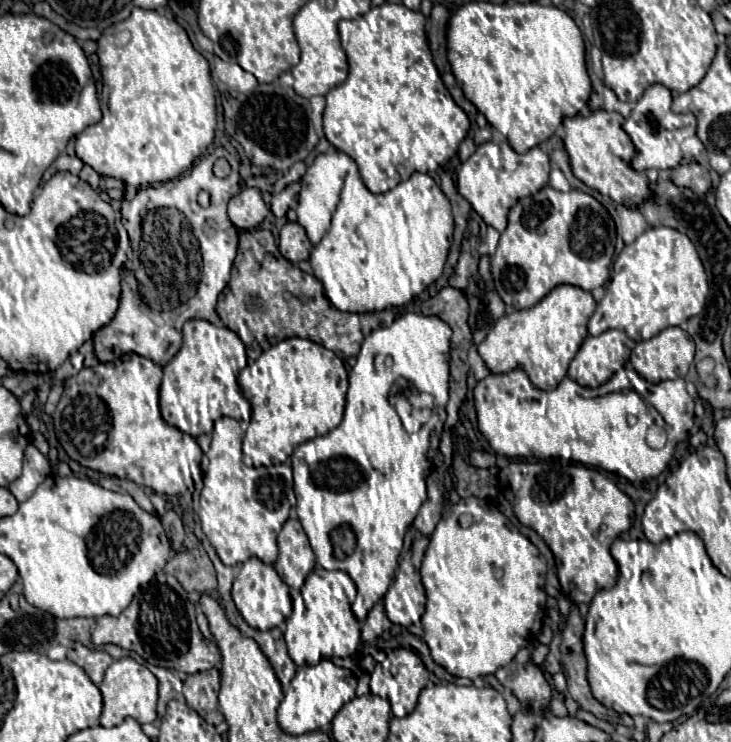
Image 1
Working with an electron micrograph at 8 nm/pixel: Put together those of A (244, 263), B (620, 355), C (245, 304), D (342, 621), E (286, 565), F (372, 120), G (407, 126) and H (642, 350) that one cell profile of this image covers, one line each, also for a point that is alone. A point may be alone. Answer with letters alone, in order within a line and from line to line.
A C
B
D
E
F G
H

